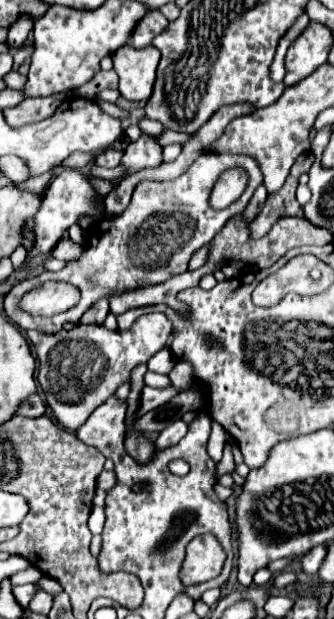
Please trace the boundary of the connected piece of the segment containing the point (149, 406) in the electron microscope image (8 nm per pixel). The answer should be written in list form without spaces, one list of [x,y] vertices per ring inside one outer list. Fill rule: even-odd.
[[[144,386],[142,392],[140,392],[140,406],[136,410],[136,416],[142,416],[162,404],[166,404],[170,398],[174,398],[178,394],[178,390],[172,386],[172,388],[164,388],[164,390],[158,390],[158,388],[148,388]]]

